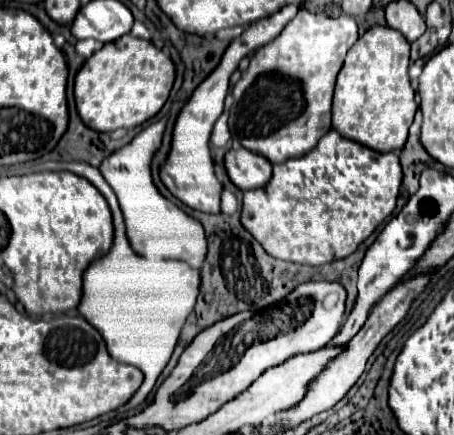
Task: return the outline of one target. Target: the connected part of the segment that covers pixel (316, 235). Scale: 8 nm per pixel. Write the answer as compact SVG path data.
M331 130L309 154L273 166L273 178L265 188L245 192L241 222L275 258L309 266L327 264L353 254L357 246L393 214L401 180L403 170L399 152L377 152L369 146L343 138L337 130Z

